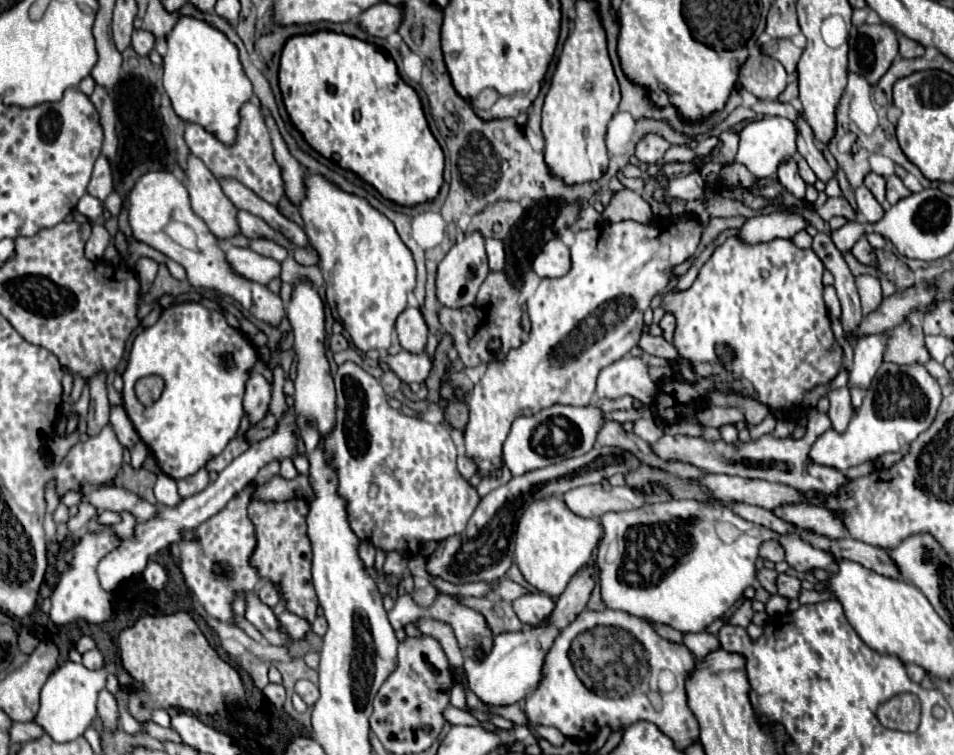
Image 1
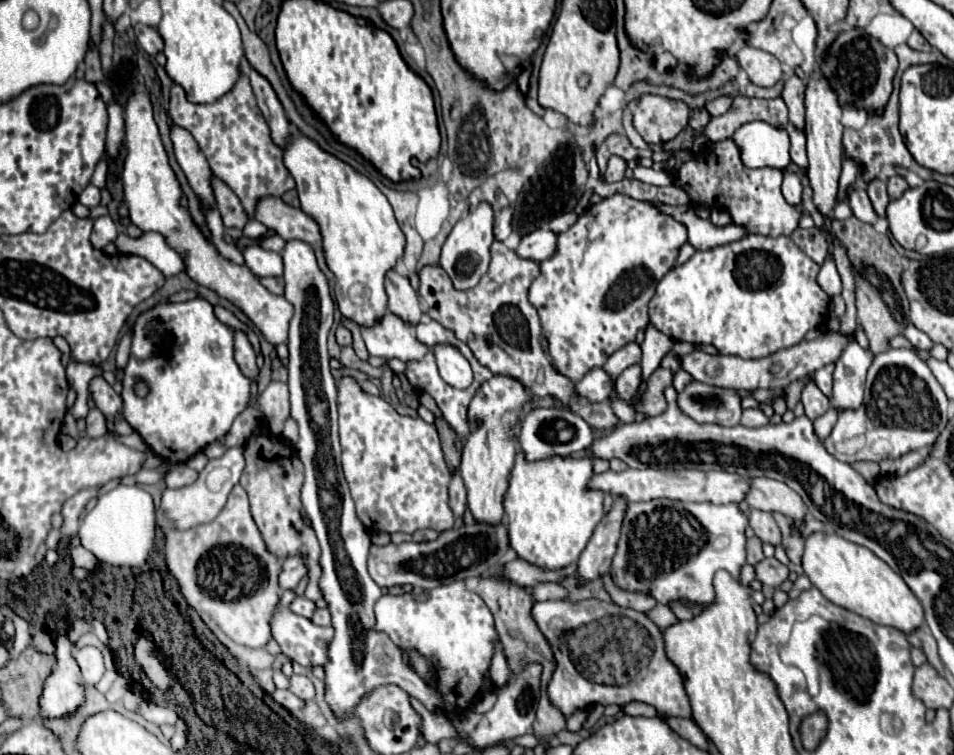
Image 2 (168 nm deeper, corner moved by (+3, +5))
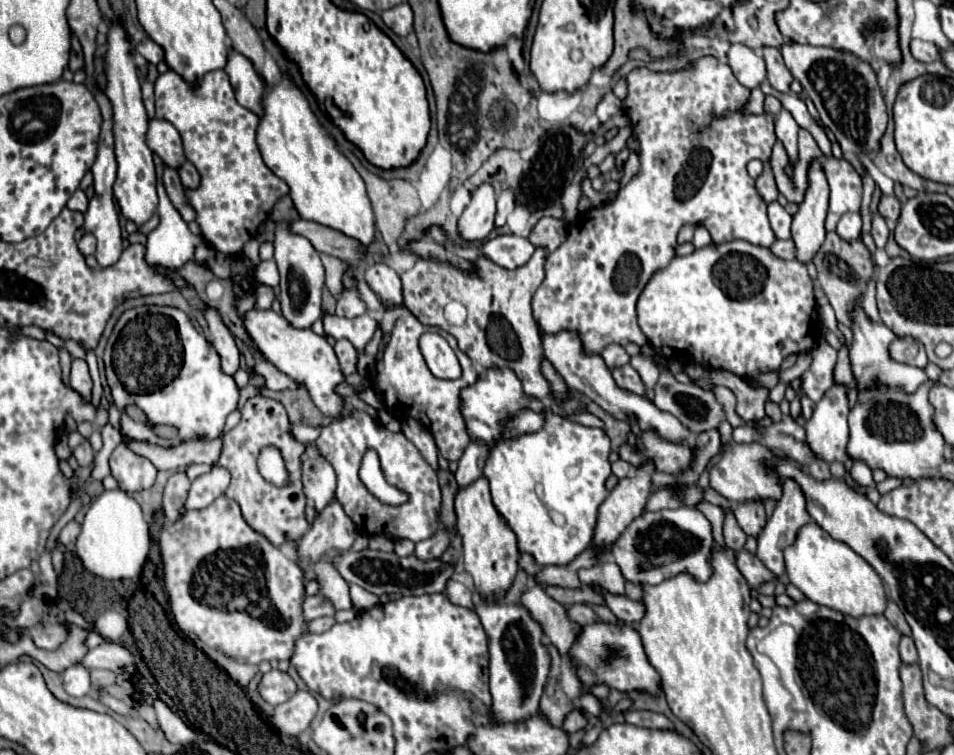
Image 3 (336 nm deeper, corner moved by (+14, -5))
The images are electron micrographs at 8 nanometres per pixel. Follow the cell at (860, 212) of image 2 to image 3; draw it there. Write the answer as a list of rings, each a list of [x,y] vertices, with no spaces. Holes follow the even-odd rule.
[[[844,213],[844,217],[838,221],[836,233],[844,241],[856,241],[860,237],[860,229],[862,229],[860,213]]]

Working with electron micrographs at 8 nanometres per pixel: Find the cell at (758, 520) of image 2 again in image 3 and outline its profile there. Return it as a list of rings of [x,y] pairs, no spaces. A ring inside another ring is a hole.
[[[740,501],[740,505],[734,505],[734,515],[742,531],[752,537],[758,537],[766,525],[764,503],[760,501]]]

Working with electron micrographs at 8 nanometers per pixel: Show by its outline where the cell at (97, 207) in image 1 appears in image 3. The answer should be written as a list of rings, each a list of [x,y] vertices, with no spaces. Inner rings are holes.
[[[76,189],[76,191],[74,191],[74,195],[72,195],[72,197],[70,197],[70,201],[68,201],[68,209],[74,209],[74,211],[84,213],[84,211],[86,211],[86,207],[88,207],[86,193],[84,193],[82,189]]]

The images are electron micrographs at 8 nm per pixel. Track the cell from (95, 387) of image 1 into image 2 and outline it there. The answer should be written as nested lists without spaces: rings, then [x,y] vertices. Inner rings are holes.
[[[93,407],[87,415],[87,435],[89,437],[101,437],[105,433],[107,433],[107,421],[105,421],[103,413],[97,407]]]

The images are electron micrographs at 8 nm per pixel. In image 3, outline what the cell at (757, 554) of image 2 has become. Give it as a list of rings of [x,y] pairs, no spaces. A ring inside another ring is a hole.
[[[724,509],[724,541],[730,549],[734,549],[736,553],[744,547],[744,541],[746,541],[746,533],[738,527],[736,523],[736,517],[730,509]]]

